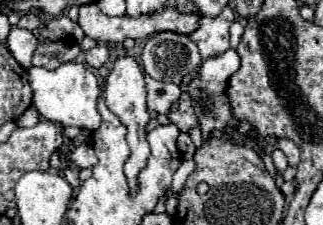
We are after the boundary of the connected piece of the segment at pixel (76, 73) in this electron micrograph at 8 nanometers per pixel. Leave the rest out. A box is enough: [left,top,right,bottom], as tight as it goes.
[29,62,101,132]

